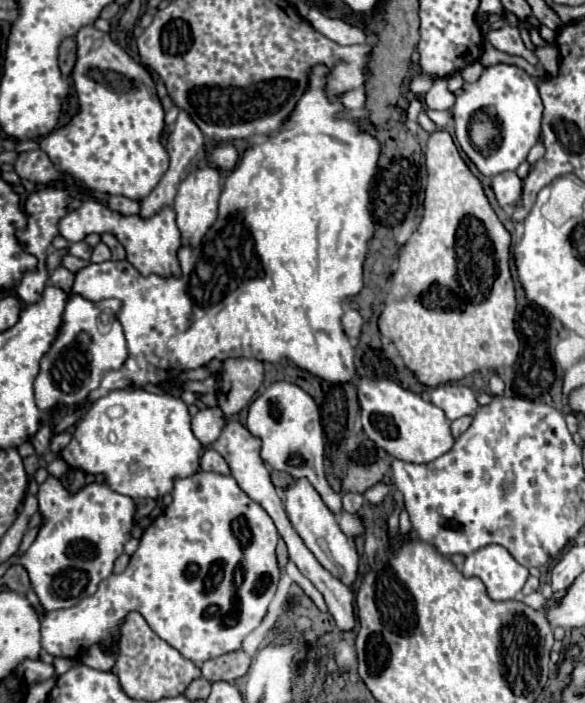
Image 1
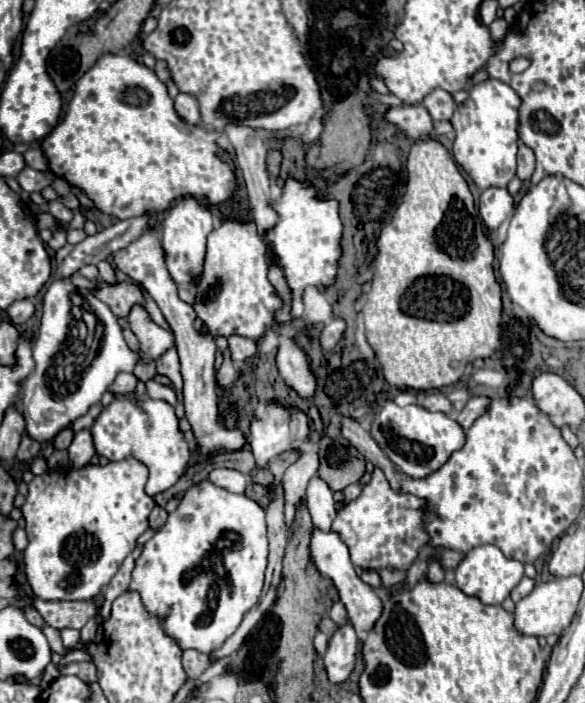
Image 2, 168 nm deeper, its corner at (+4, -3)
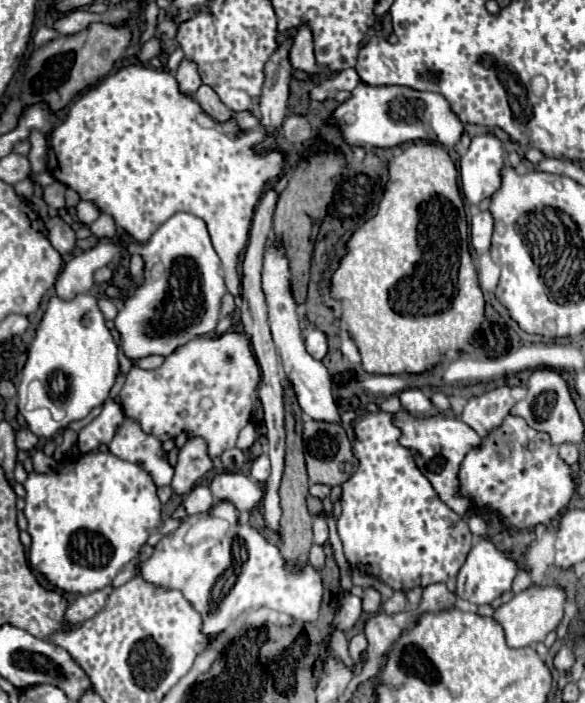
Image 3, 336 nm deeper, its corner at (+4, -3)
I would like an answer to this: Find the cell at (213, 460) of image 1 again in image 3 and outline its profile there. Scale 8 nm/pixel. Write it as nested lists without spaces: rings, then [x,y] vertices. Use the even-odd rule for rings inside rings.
[[[217,473],[209,489],[215,499],[229,499],[239,511],[251,511],[255,505],[261,503],[263,493],[257,489],[255,481],[241,473]]]

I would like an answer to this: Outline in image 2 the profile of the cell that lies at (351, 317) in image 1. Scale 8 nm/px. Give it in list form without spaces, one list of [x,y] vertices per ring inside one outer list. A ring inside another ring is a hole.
[[[331,319],[331,323],[327,323],[321,333],[319,333],[319,343],[321,343],[321,349],[323,351],[329,351],[333,349],[341,337],[345,333],[345,321],[343,319]]]

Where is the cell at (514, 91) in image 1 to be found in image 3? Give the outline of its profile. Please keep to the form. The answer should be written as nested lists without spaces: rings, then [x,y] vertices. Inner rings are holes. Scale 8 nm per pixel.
[[[485,131],[471,139],[467,153],[461,157],[461,187],[469,203],[481,203],[501,187],[501,169],[505,169],[505,149],[493,131]]]

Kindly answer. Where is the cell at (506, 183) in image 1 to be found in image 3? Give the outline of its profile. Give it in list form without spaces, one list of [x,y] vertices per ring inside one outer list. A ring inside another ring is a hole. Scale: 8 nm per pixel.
[[[479,211],[471,219],[471,243],[477,255],[485,253],[491,247],[491,235],[493,235],[493,215],[489,211]]]

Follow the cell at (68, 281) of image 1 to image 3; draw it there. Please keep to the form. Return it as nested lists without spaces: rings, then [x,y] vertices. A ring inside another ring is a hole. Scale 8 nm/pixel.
[[[81,293],[73,299],[61,299],[51,295],[43,319],[37,327],[35,339],[29,347],[25,367],[19,383],[19,413],[25,417],[29,429],[37,437],[53,437],[65,429],[71,421],[85,419],[95,407],[101,407],[109,397],[109,391],[121,371],[119,345],[105,325],[105,317],[97,305],[97,297]],[[31,381],[49,381],[51,391],[65,391],[65,419],[53,421],[49,409],[27,411],[27,387]]]

